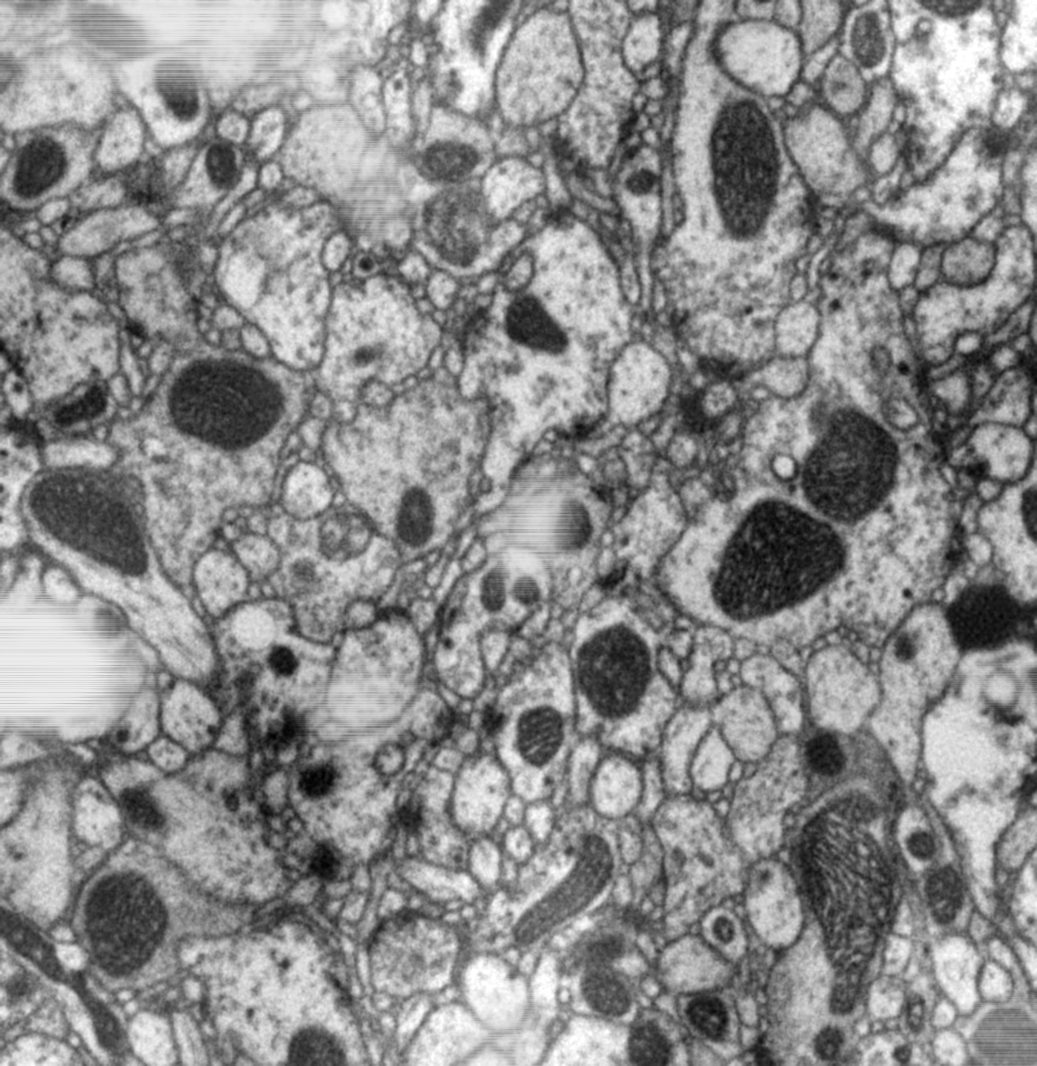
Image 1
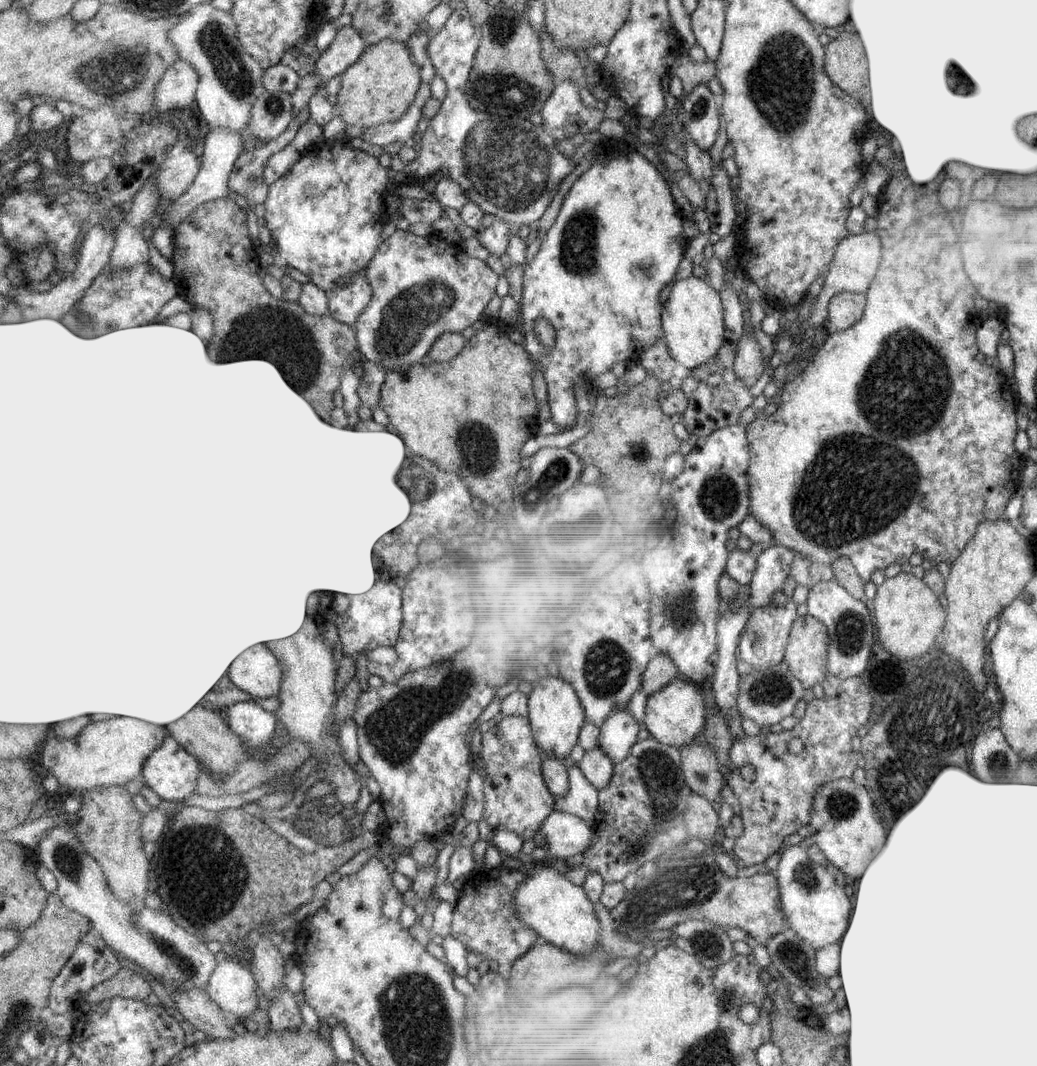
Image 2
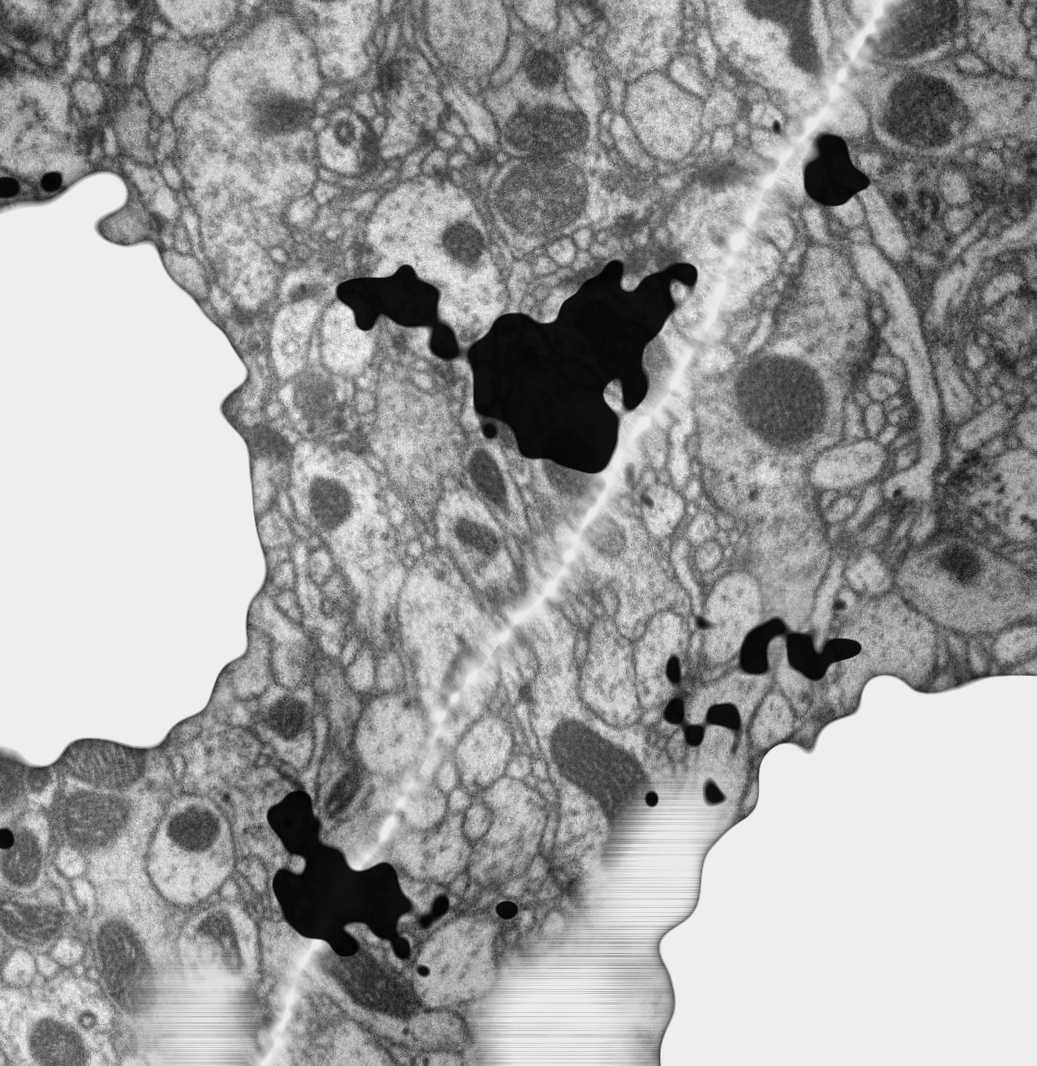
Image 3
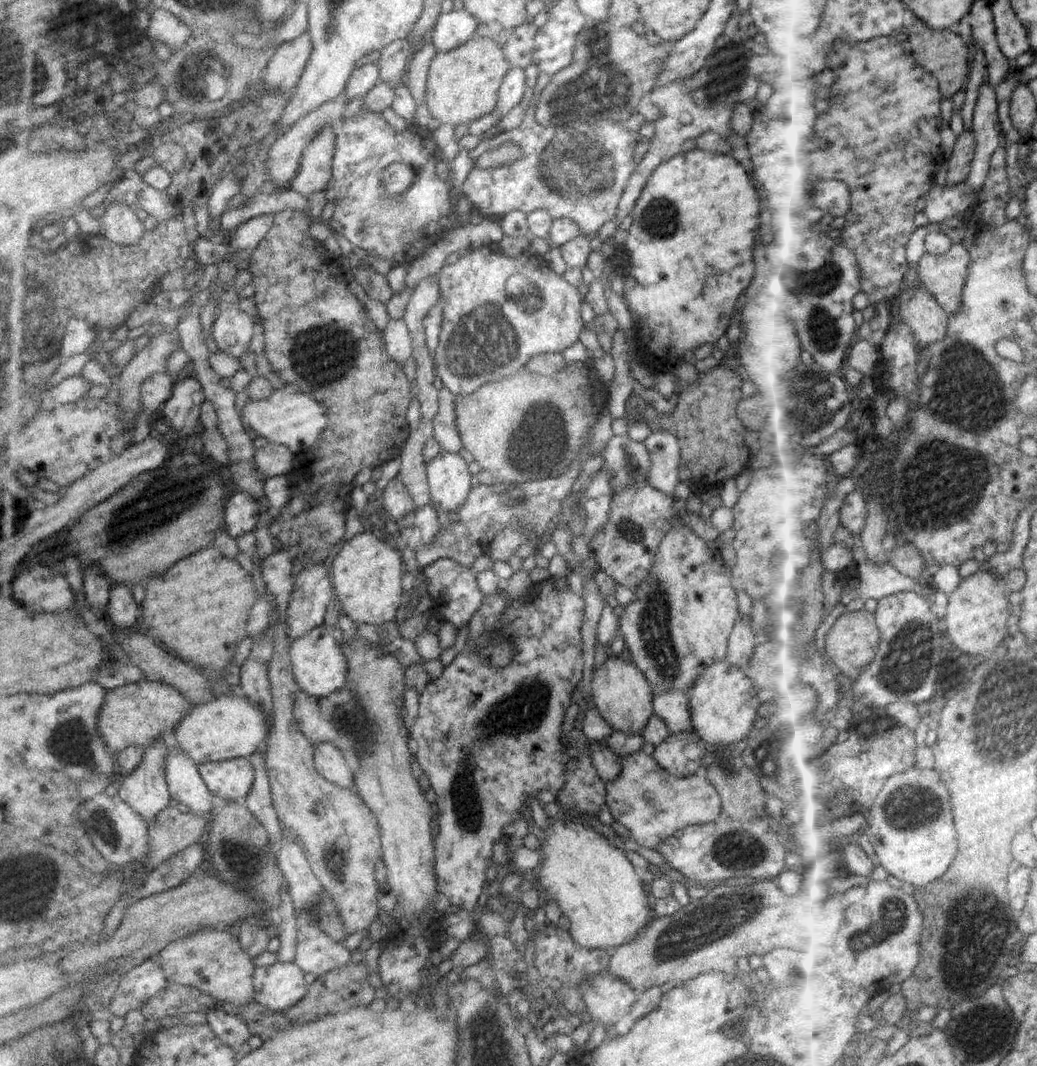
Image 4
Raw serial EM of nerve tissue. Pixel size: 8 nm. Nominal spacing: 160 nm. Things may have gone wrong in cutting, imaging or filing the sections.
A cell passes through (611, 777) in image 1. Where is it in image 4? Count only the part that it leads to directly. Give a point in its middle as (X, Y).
(723, 704)

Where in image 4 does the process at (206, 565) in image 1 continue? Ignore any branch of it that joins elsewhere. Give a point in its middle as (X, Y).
(368, 574)

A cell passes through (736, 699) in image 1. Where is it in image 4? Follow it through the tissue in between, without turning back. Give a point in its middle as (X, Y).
(853, 641)

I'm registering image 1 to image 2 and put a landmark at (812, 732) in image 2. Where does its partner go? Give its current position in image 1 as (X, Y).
(735, 800)

